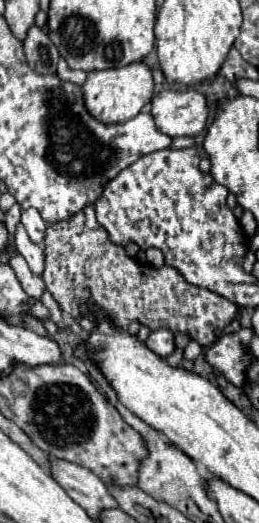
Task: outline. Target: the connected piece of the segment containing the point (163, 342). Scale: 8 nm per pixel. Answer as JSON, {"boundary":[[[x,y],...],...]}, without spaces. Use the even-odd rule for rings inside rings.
{"boundary":[[[169,329],[153,331],[145,343],[151,351],[155,351],[161,357],[169,357],[175,351],[175,337],[173,333],[169,333]]]}

